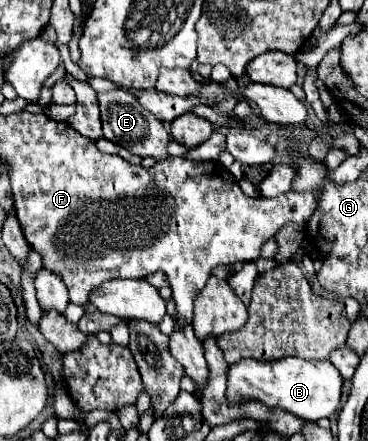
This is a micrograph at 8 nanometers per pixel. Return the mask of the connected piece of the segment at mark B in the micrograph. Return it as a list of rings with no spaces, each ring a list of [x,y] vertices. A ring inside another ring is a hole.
[[[283,357],[281,361],[257,361],[241,359],[229,365],[227,373],[227,401],[233,405],[243,405],[249,401],[259,401],[267,407],[279,407],[293,413],[305,421],[317,421],[321,417],[331,417],[339,409],[343,379],[331,361],[305,361],[299,357]]]

